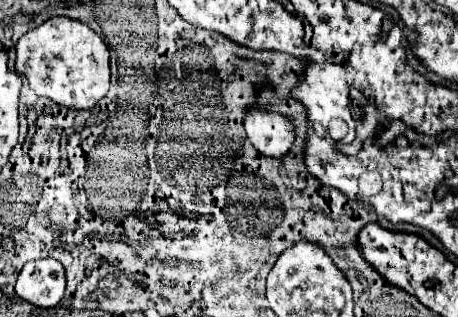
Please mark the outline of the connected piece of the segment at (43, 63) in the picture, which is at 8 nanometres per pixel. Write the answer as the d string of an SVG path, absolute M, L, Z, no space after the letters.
M52 17L44 21L40 27L24 33L16 43L16 71L24 75L30 83L30 89L36 95L48 97L58 105L64 105L68 109L84 111L92 109L110 89L110 53L106 43L84 23L68 19L68 17Z

